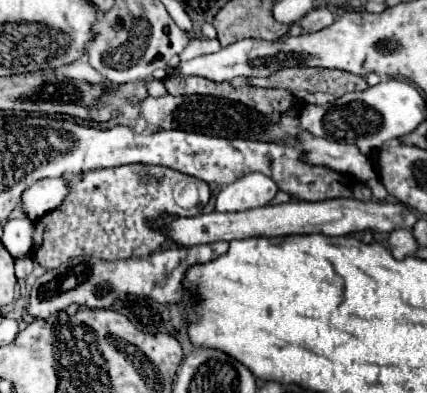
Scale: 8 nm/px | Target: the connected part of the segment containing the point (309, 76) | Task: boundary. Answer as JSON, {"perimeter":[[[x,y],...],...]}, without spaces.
{"perimeter":[[[290,67],[272,73],[270,77],[248,77],[248,85],[254,87],[276,87],[296,91],[310,91],[310,93],[330,93],[334,97],[342,97],[350,91],[364,91],[368,83],[364,77],[350,75],[346,71],[336,69],[322,69],[322,67]]]}

